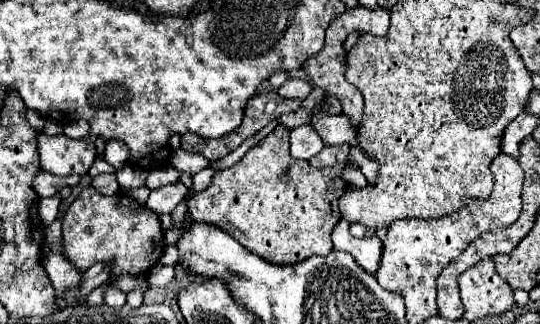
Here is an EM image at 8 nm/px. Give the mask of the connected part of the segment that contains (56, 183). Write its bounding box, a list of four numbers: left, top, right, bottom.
[33,169,79,197]

